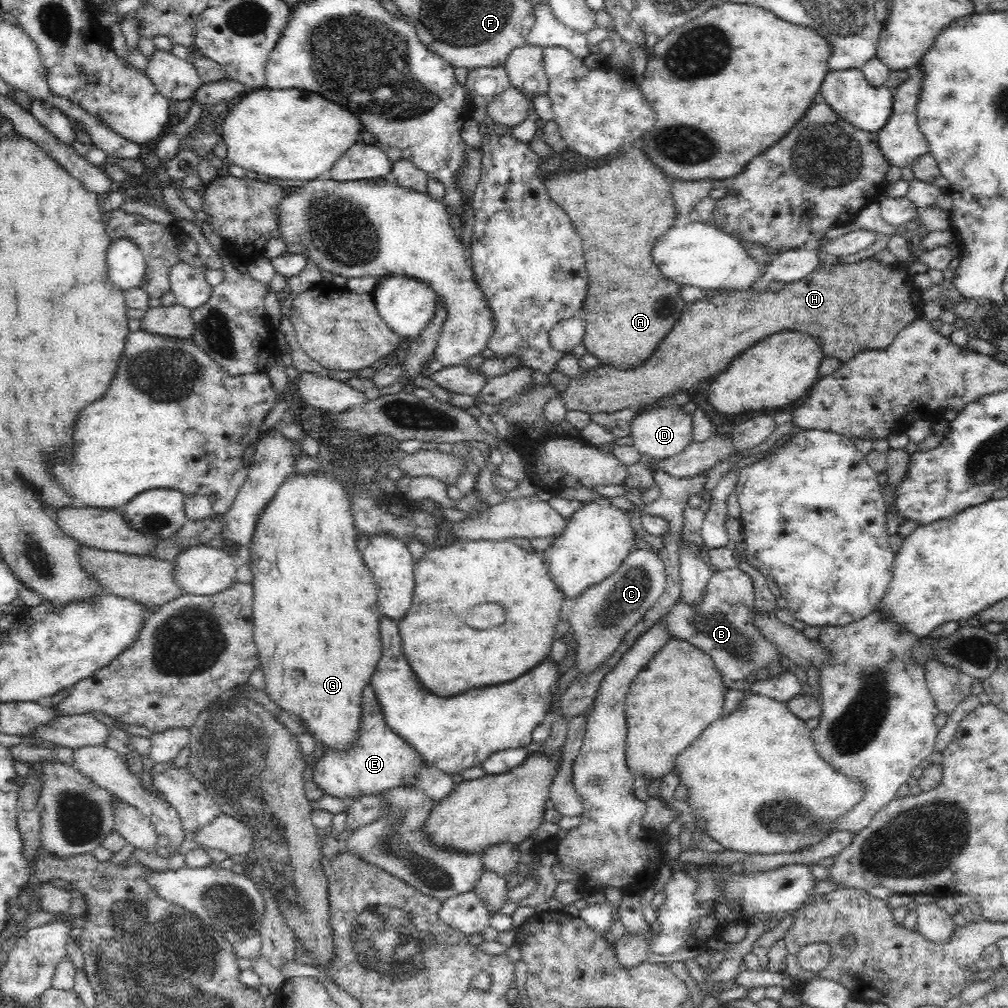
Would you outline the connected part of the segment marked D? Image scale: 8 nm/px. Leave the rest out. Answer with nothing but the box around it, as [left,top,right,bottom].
[630,404,693,460]

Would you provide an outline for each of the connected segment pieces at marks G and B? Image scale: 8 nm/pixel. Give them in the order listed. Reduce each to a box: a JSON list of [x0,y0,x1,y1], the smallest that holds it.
[[250,471,380,752],[659,568,780,682]]

